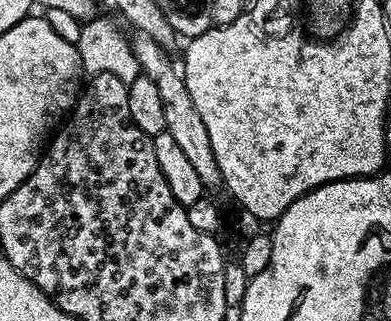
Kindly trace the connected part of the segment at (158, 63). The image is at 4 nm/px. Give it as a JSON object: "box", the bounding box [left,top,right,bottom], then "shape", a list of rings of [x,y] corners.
{"box":[131,33,223,191],"shape":[[[136,33],[131,38],[131,47],[139,61],[139,69],[144,77],[153,80],[157,84],[157,92],[161,95],[161,104],[165,108],[166,133],[177,140],[177,145],[183,149],[186,158],[193,163],[193,168],[197,168],[197,176],[201,176],[201,184],[204,191],[220,189],[223,186],[221,168],[217,168],[217,156],[213,156],[213,144],[209,144],[209,132],[205,132],[205,123],[201,121],[201,116],[197,108],[193,105],[193,100],[189,96],[189,88],[185,88],[182,69],[173,59],[167,55],[165,47],[153,40],[147,34]]]}

